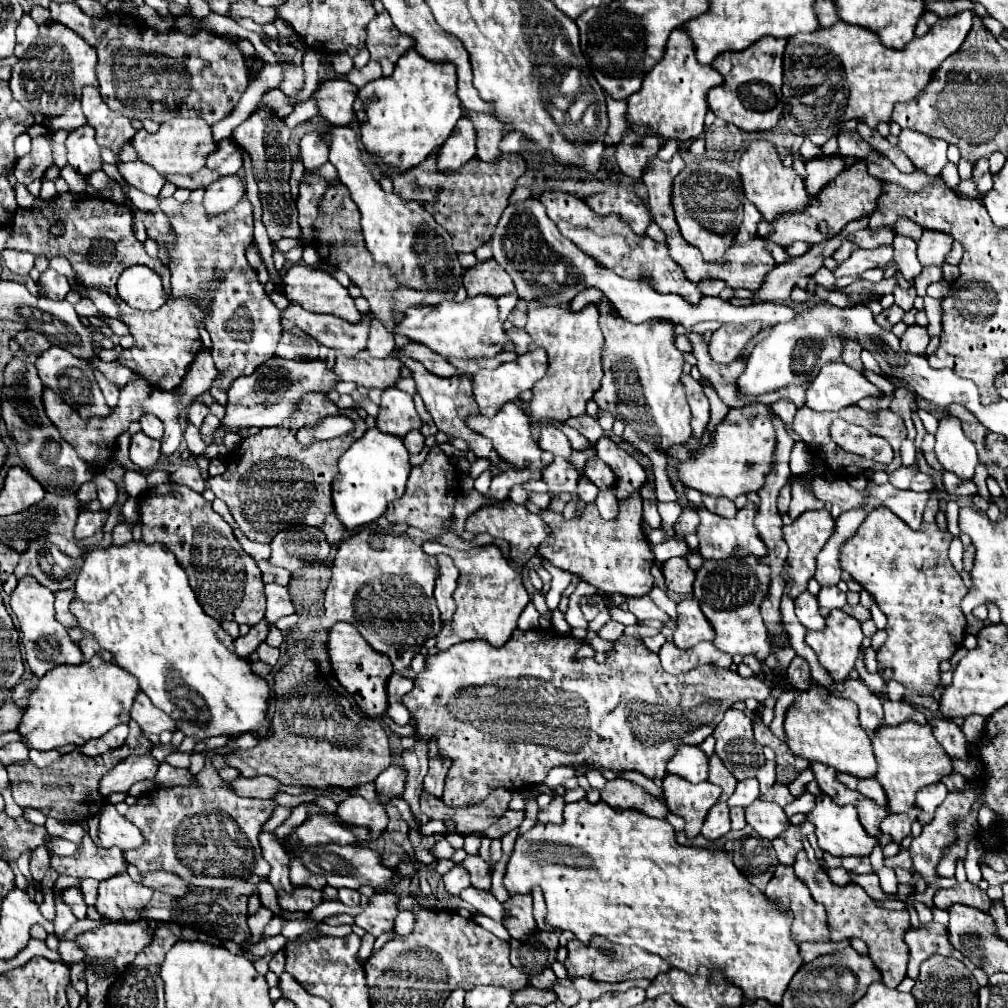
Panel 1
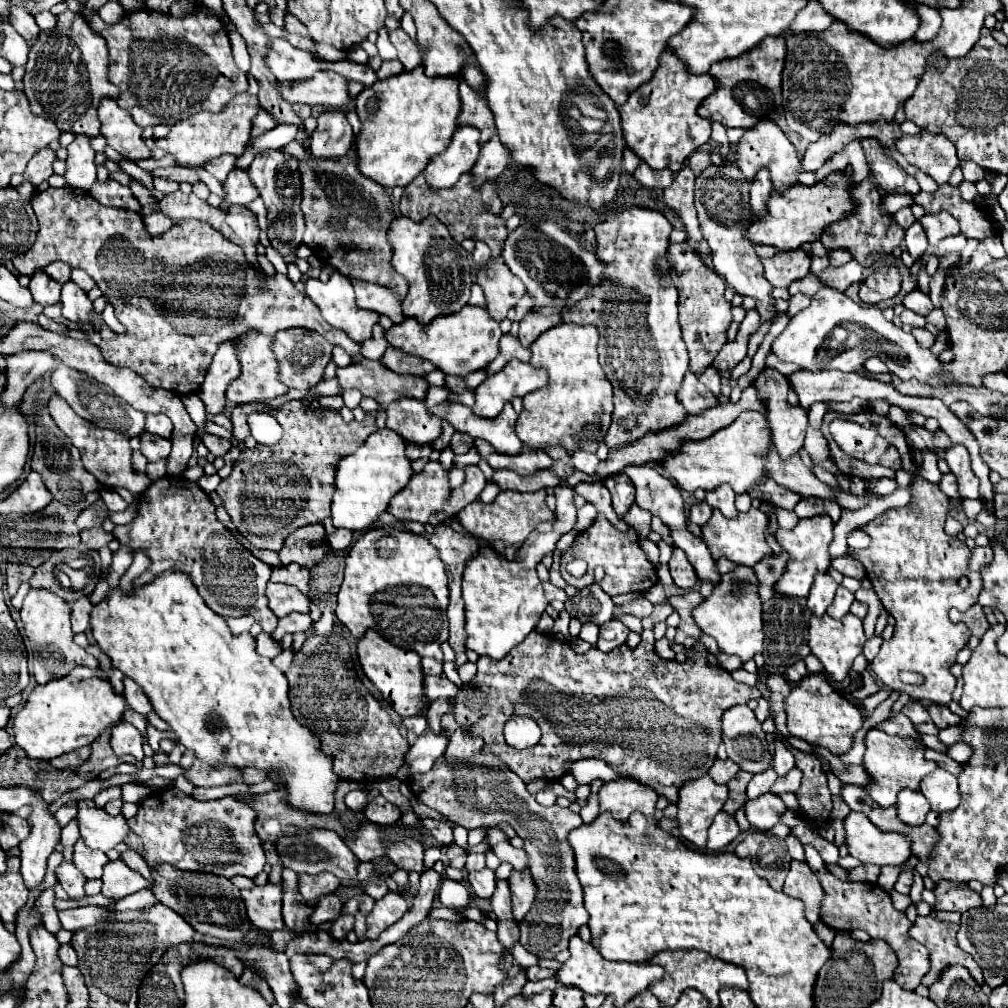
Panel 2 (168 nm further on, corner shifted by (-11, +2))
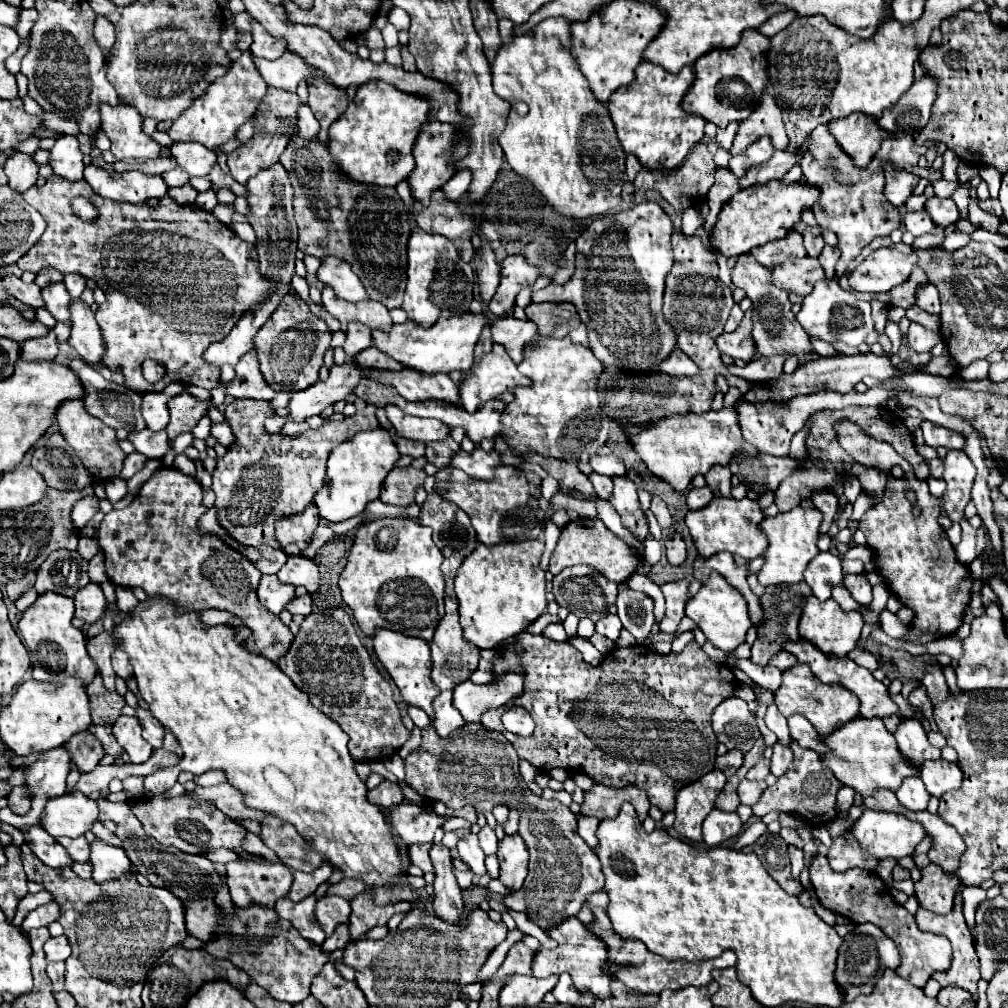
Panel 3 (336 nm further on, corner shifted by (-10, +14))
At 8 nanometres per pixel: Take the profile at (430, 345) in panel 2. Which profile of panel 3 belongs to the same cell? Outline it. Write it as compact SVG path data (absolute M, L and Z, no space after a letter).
M464 312L460 316L450 316L450 318L440 316L440 320L436 324L432 324L432 328L420 328L420 324L416 324L412 320L408 320L404 324L392 324L390 332L374 330L372 338L374 338L376 348L380 348L384 354L392 356L406 368L426 372L426 374L438 374L438 372L448 374L452 370L468 372L472 366L472 360L474 360L474 346L480 338L480 332L490 322L492 322L490 316L484 312L480 312L480 314Z

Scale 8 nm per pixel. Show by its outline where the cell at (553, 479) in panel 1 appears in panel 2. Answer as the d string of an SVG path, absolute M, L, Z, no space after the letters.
M565 484L555 488L557 506L553 514L557 520L551 524L541 522L511 562L491 552L489 546L481 546L481 552L473 560L469 560L463 576L465 632L467 632L465 648L467 650L477 652L479 656L501 660L507 656L511 648L523 642L529 632L535 630L541 614L549 604L549 600L543 594L543 586L541 586L541 580L537 578L535 568L545 554L553 554L557 540L565 532L573 530L575 514L577 514L573 506L573 496L575 496L575 490L567 488Z

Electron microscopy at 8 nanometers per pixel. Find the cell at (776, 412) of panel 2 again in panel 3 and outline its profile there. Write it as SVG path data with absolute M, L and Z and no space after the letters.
M744 254L744 256L738 256L736 266L732 268L732 282L734 282L734 286L742 288L746 292L746 296L752 300L752 310L754 310L754 314L752 314L752 320L754 320L752 338L756 340L758 352L762 356L796 354L800 364L808 362L810 360L808 354L812 352L812 344L808 340L808 334L796 322L792 310L790 310L788 294L782 288L776 288L776 284L772 284L772 272L768 272L768 268L758 264L752 254Z

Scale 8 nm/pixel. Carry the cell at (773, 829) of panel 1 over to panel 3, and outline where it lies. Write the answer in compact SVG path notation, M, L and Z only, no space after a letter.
M742 780L740 786L738 786L740 802L746 804L746 806L754 806L756 800L760 800L764 788L766 788L766 782L750 782L750 780Z

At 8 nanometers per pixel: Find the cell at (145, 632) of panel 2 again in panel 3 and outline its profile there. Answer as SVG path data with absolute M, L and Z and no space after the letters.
M154 596L154 598L148 598L148 604L136 604L136 608L128 614L124 614L124 618L114 626L112 630L112 638L116 640L116 648L124 650L128 656L130 656L130 664L134 668L134 678L138 682L138 688L140 688L140 696L148 702L152 714L160 720L160 724L168 730L172 730L172 734L178 738L180 746L182 746L182 754L184 754L184 760L180 762L176 767L171 769L160 769L154 774L148 775L144 779L144 793L147 795L161 794L171 789L178 780L179 773L181 771L192 772L192 774L202 774L206 770L224 770L226 776L228 776L228 782L236 788L240 788L244 794L246 794L246 800L244 804L250 806L250 808L256 808L256 810L264 810L272 816L278 816L282 818L284 822L290 822L296 826L296 830L308 840L314 844L314 848L318 852L322 852L328 862L334 866L334 868L342 868L344 870L344 878L362 878L366 882L366 890L372 890L374 900L376 904L386 904L386 902L398 902L398 900L414 900L418 898L418 894L414 890L392 890L392 884L400 880L400 876L404 874L402 870L402 864L400 864L400 858L398 858L398 846L396 846L396 840L394 840L394 834L392 830L388 828L386 824L386 818L384 814L380 812L378 806L370 804L368 798L366 798L366 784L358 778L356 770L354 770L354 760L350 758L350 752L346 748L348 744L348 736L346 732L342 732L342 728L332 722L328 716L324 716L318 708L314 708L310 702L308 702L308 696L304 692L300 692L292 680L280 670L280 666L272 660L268 660L266 656L260 656L260 654L254 654L254 652L248 652L248 648L244 648L244 642L236 640L236 628L234 626L228 626L228 624L218 624L218 626L206 626L202 620L200 620L200 612L186 612L186 610L180 610L172 600L168 600L166 596Z

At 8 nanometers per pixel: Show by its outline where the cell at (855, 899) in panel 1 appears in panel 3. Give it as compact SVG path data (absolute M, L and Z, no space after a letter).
M816 854L810 862L810 882L812 888L820 900L820 904L840 916L850 918L852 922L872 922L878 928L882 928L886 932L886 936L890 936L902 956L902 964L898 966L898 974L908 980L910 984L922 988L926 984L926 980L938 972L938 970L948 970L950 968L950 956L952 956L952 948L950 942L944 936L936 936L936 934L928 934L928 932L920 932L914 916L900 904L894 902L894 898L888 892L888 886L884 884L884 880L870 870L862 870L862 868L852 868L846 870L842 874L834 872L826 860L826 856Z

